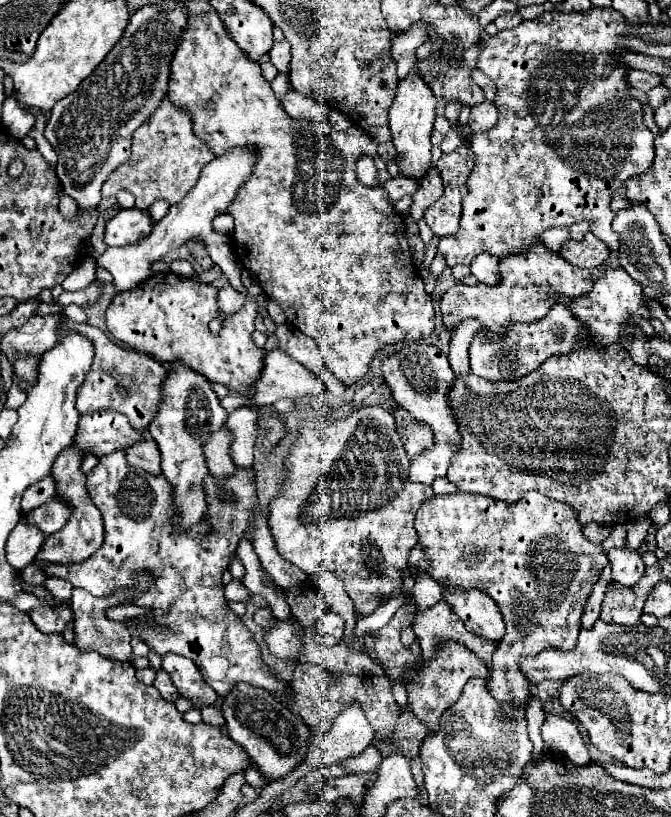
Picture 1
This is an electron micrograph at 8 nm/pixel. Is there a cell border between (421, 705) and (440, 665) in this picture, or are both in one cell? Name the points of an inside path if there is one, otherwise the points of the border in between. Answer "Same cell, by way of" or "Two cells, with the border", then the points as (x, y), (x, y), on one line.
Same cell, by way of (428, 684)

